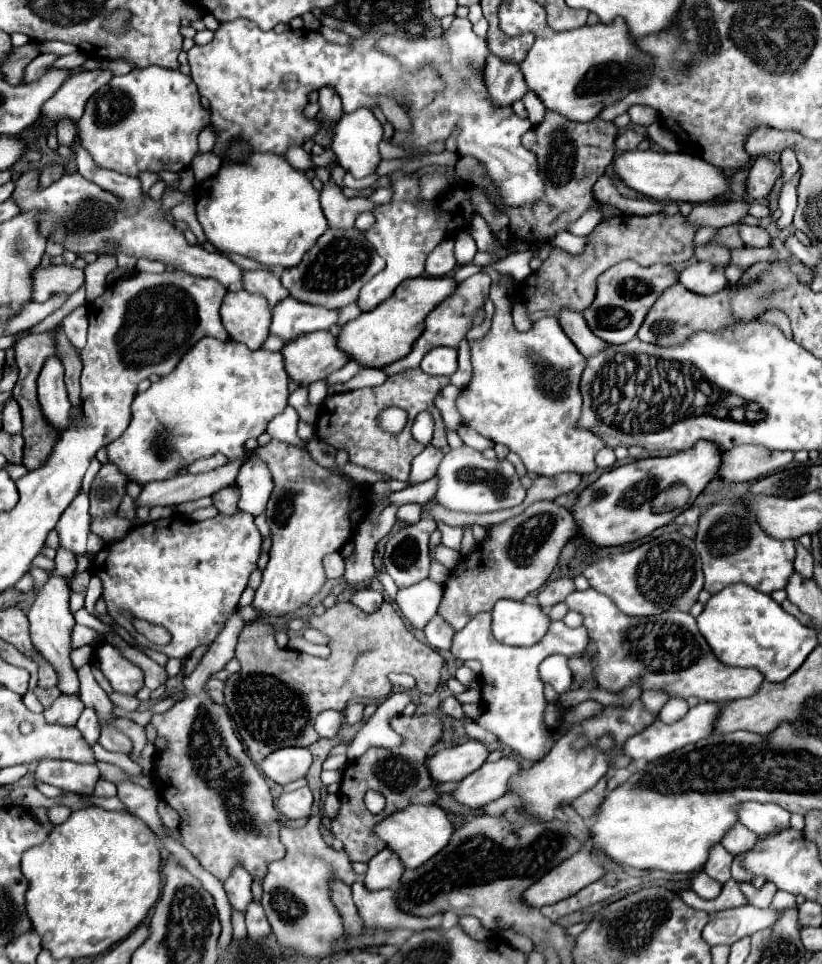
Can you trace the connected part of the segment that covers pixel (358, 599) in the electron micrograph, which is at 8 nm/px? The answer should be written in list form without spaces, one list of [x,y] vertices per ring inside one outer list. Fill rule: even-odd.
[[[363,589],[363,591],[355,591],[353,597],[351,597],[351,603],[357,605],[361,611],[365,613],[375,613],[381,603],[383,603],[383,593],[379,591],[373,591],[373,589]]]

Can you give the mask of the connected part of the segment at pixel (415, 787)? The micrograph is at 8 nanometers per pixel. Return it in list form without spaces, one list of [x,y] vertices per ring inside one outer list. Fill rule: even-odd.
[[[425,713],[425,715],[415,715],[413,719],[411,717],[405,717],[405,715],[399,715],[393,719],[393,729],[403,737],[403,743],[399,747],[395,747],[395,759],[391,759],[391,751],[387,749],[369,749],[363,757],[357,758],[357,773],[351,773],[351,781],[341,781],[341,787],[339,787],[339,801],[341,801],[341,807],[339,807],[339,815],[333,819],[333,825],[331,825],[331,831],[337,839],[343,841],[345,845],[345,851],[349,853],[349,859],[355,863],[355,861],[363,861],[363,863],[369,863],[381,849],[385,849],[385,841],[381,841],[379,837],[373,835],[373,827],[377,823],[381,823],[381,819],[393,815],[395,811],[401,811],[405,809],[407,805],[411,803],[421,803],[421,805],[431,805],[437,801],[437,793],[435,793],[435,787],[433,787],[433,779],[429,777],[429,771],[427,771],[427,765],[425,759],[431,751],[431,747],[441,739],[441,733],[443,733],[443,721],[435,715],[435,713]],[[369,789],[381,793],[387,801],[385,809],[379,813],[379,815],[373,815],[369,809],[365,806],[364,796]]]

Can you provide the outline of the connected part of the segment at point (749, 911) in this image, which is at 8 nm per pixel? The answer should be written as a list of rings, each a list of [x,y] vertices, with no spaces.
[[[753,905],[719,911],[705,925],[703,939],[709,945],[733,945],[735,941],[739,941],[747,935],[773,927],[779,917],[781,917],[781,913],[773,907],[759,909]]]

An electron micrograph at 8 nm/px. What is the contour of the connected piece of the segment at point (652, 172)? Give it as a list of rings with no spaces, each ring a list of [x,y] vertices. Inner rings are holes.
[[[623,151],[613,159],[613,171],[619,179],[637,193],[655,201],[689,201],[689,203],[711,203],[725,195],[729,179],[719,169],[709,165],[691,153],[665,153],[665,151]]]

